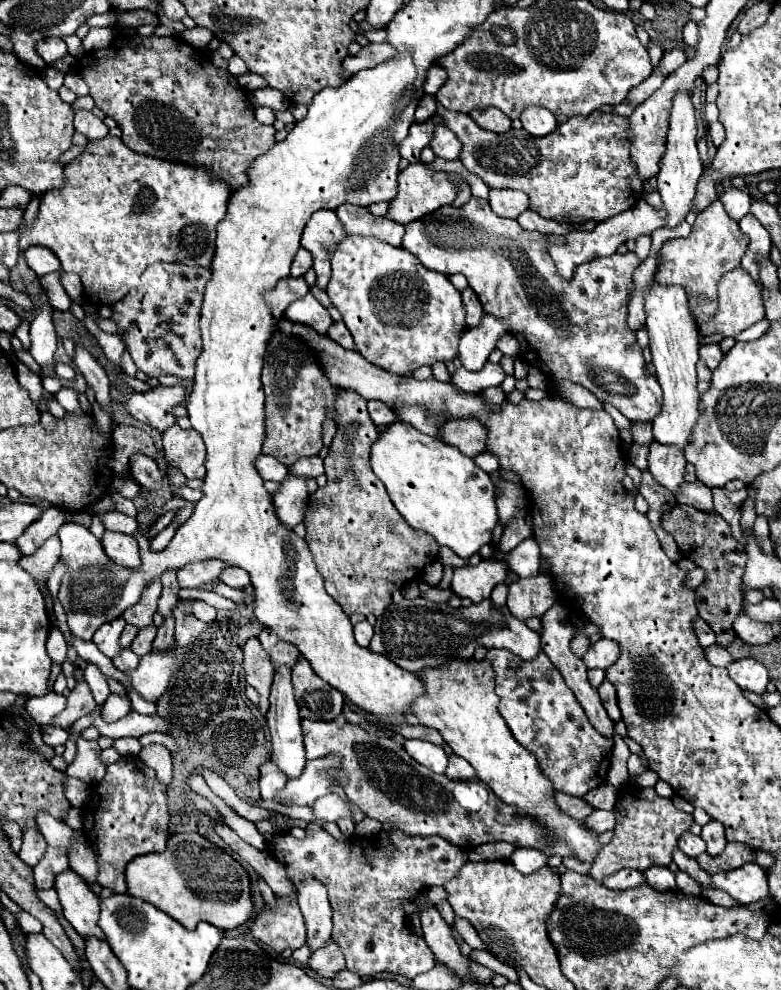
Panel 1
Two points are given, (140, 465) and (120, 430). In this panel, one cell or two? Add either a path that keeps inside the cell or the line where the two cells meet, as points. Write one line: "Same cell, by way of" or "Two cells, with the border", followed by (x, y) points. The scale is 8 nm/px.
Two cells, with the border (129, 470), (129, 462), (131, 456), (134, 456), (135, 454), (144, 454), (149, 458), (153, 458), (153, 460), (157, 462)

